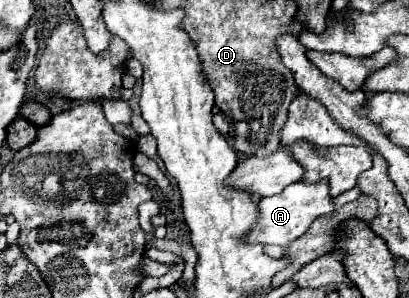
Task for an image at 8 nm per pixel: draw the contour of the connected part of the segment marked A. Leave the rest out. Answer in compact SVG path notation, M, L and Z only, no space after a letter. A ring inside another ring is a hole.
M321 180L321 182L315 182L315 184L293 182L281 194L261 198L257 208L259 208L259 220L257 220L257 226L249 232L247 240L255 242L255 244L279 244L279 246L285 246L285 244L297 240L301 234L305 234L305 230L311 226L311 222L317 216L331 214L335 210L335 204L333 204L333 198L329 198L327 182Z

